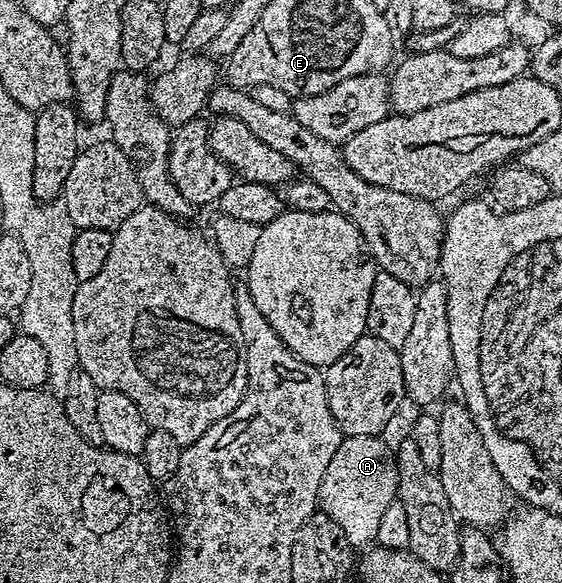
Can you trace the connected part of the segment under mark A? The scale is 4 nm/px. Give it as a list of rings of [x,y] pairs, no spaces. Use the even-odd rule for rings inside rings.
[[[343,436],[340,447],[336,447],[336,455],[332,455],[332,463],[328,463],[328,471],[324,471],[324,479],[320,483],[318,503],[321,512],[326,513],[328,519],[334,520],[344,530],[351,547],[366,547],[375,540],[384,511],[398,495],[394,449],[386,446],[382,440],[381,436]]]

